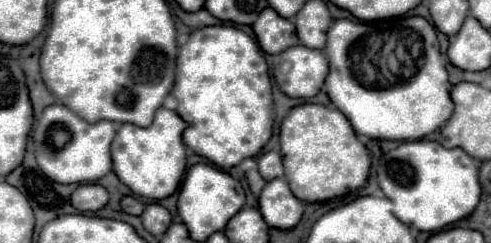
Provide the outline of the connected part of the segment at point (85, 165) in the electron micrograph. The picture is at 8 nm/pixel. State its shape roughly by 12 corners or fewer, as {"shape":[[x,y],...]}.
{"shape":[[49,105],[31,133],[41,171],[91,183],[111,171],[111,121]]}

